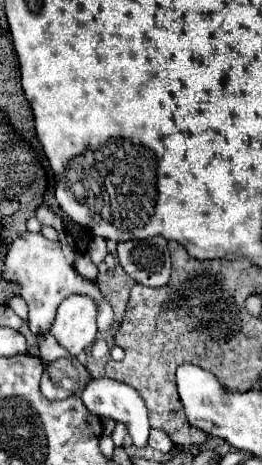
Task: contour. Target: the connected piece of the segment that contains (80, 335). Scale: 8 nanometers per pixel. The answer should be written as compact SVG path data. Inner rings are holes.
M83 295L67 297L51 325L51 335L61 347L65 347L73 357L85 351L97 335L97 307L93 299Z

